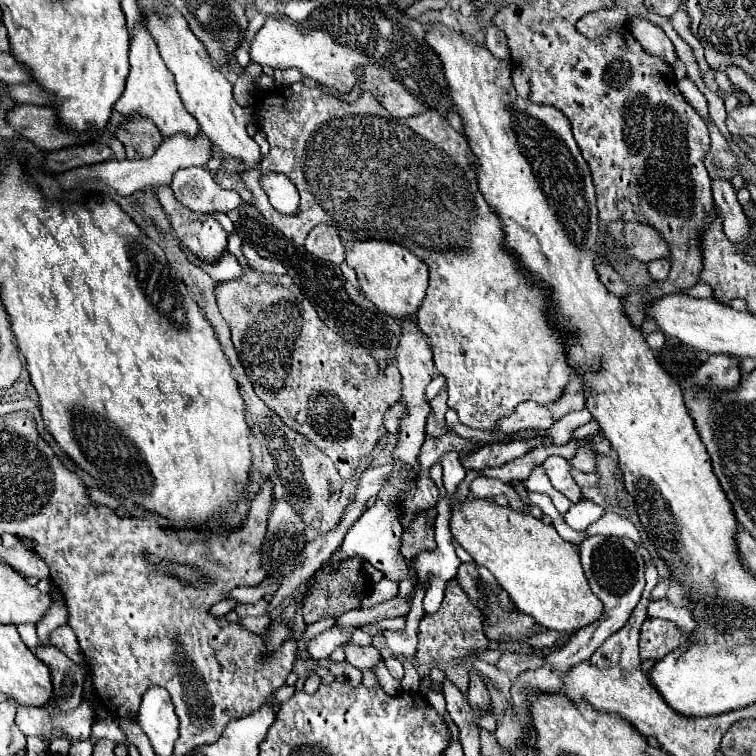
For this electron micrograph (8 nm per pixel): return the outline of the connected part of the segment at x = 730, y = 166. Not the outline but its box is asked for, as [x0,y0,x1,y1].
[705,120,739,180]

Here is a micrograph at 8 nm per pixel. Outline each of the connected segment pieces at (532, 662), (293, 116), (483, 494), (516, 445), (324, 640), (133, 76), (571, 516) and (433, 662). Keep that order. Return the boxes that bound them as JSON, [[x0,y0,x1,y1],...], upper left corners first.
[[497,654,545,676],[241,82,573,430],[469,477,543,518],[461,438,552,470],[309,628,353,660],[115,24,201,138],[563,500,603,532],[415,580,489,668]]

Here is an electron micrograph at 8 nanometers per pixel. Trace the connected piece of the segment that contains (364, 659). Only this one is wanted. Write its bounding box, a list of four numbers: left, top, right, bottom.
[345,646,381,672]

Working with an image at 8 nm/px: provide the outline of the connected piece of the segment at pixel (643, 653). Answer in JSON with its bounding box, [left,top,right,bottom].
[639,616,691,662]

